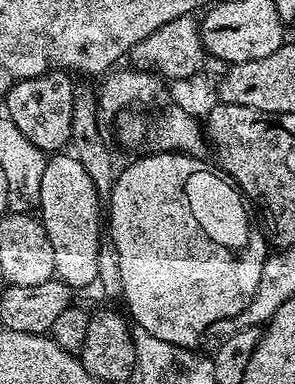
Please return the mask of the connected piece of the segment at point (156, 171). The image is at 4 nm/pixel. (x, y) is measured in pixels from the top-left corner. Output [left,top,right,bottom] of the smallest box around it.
[106,156,270,350]

